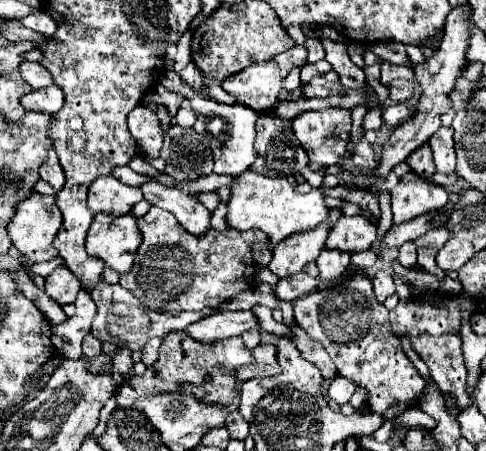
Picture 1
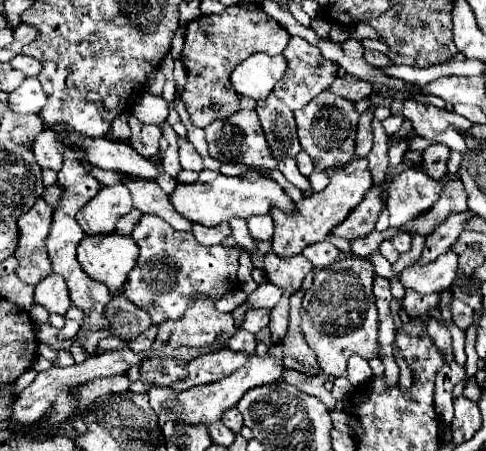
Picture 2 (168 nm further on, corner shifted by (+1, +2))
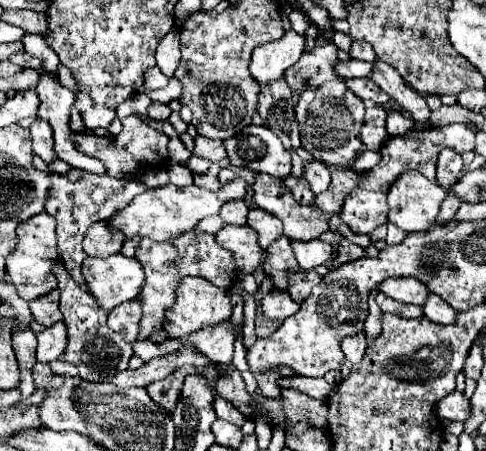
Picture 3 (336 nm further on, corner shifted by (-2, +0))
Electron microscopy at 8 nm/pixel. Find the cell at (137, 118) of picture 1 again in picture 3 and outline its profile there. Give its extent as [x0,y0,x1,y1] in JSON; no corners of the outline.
[72,117,168,177]

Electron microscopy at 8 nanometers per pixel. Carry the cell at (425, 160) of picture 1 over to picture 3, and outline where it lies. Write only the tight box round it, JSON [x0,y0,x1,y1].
[436,149,462,189]

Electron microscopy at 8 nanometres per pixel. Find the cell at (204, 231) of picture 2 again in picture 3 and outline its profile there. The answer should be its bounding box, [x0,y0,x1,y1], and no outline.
[216,225,262,273]

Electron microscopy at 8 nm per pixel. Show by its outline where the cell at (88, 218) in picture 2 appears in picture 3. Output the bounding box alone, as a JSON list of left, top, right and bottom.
[84,221,126,257]

